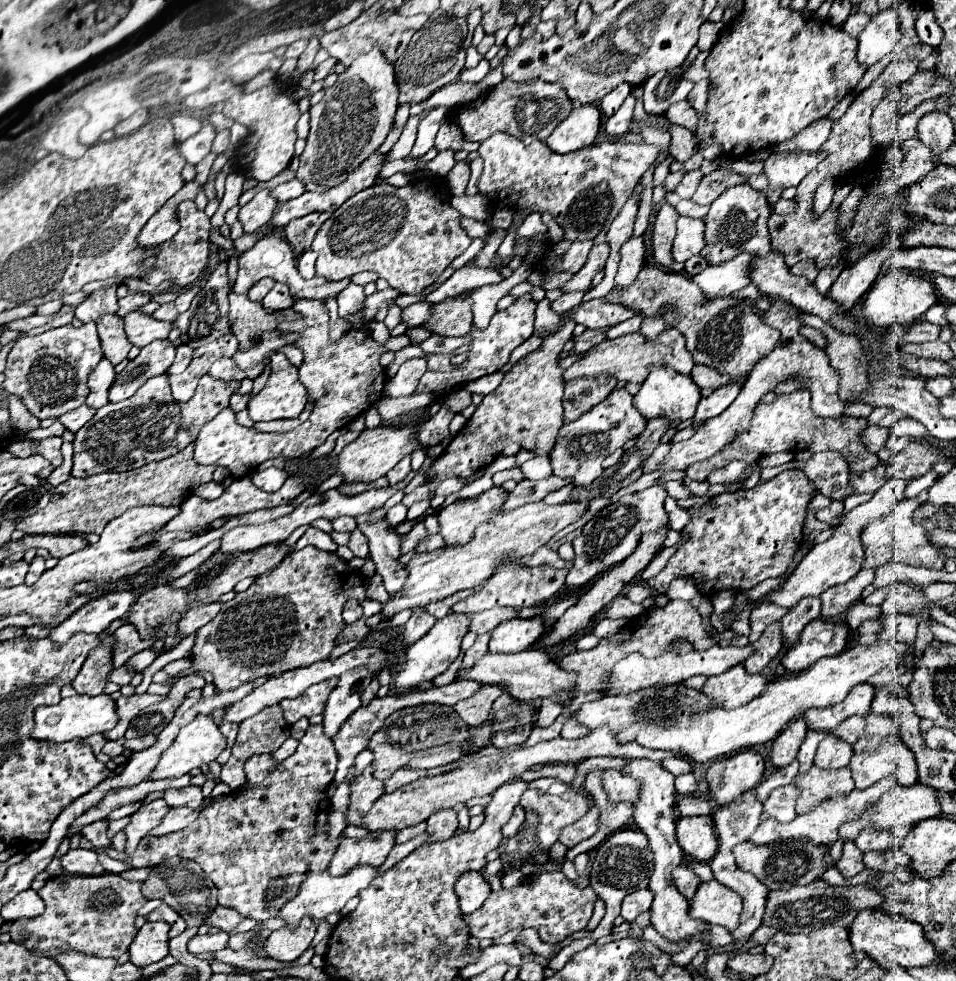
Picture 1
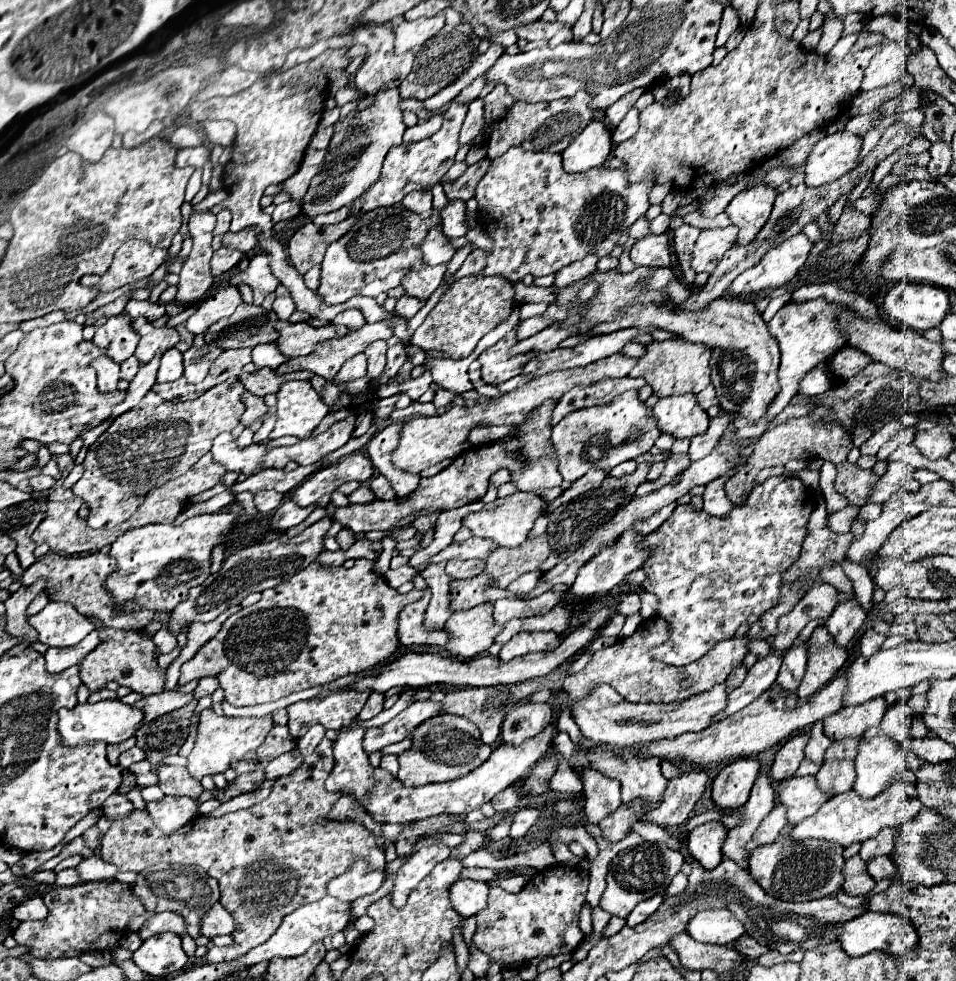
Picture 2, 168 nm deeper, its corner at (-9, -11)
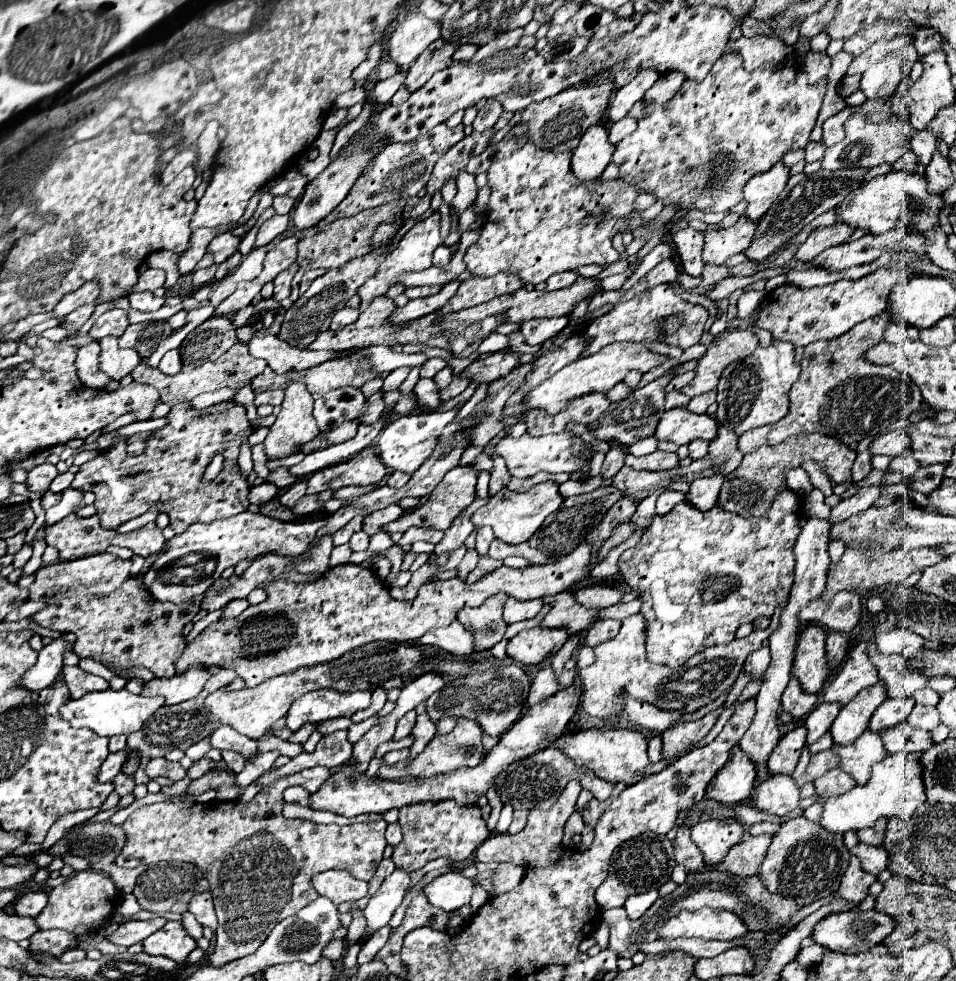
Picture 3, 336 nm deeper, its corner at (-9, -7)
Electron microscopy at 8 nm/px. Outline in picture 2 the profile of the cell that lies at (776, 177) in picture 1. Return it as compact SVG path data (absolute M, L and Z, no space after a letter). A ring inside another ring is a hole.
M845 129L825 135L811 151L805 167L805 183L819 187L853 171L861 161L863 139Z

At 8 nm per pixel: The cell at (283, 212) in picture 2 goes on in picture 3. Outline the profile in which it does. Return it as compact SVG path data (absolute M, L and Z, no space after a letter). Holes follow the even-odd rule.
M273 215L271 219L267 219L257 233L255 247L261 247L261 245L267 245L269 241L273 241L277 235L281 235L287 229L287 223L289 223L289 215Z

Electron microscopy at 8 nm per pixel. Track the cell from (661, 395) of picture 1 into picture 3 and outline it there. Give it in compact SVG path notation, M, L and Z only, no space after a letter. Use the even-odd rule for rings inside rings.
M685 407L667 409L657 425L655 437L659 441L673 441L677 445L689 445L693 439L713 441L717 435L717 423L709 415L691 413Z

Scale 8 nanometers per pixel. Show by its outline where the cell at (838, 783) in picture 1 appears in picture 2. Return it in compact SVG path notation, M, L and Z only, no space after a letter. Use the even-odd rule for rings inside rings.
M791 777L783 779L777 789L777 801L787 807L789 823L797 825L809 815L813 815L829 795L817 789L815 777Z

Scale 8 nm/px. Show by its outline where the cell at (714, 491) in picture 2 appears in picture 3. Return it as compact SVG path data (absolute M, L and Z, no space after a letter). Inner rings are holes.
M717 473L717 475L713 475L713 477L695 479L695 481L691 483L687 501L689 501L691 505L695 505L697 509L701 509L701 511L709 511L709 509L717 507L717 505L719 505L719 491L721 491L723 479L725 479L723 473Z

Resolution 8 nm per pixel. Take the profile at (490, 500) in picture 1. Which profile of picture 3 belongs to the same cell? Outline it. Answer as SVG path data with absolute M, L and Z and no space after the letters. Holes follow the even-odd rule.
M541 483L527 493L511 493L509 489L501 489L497 495L489 499L487 505L483 505L481 509L473 513L471 523L475 527L489 525L497 539L501 539L503 543L517 545L517 543L527 541L543 525L545 517L561 507L561 503L563 503L563 497L559 495L555 483Z

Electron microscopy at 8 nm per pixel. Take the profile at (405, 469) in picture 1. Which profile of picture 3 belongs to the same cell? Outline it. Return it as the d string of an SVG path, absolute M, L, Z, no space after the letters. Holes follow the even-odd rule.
M413 411L409 415L399 415L393 421L385 425L385 429L377 437L377 453L381 461L385 463L387 469L391 471L403 471L407 475L413 475L425 459L431 457L435 443L443 431L443 427L455 417L455 411L445 411L445 413L419 413Z

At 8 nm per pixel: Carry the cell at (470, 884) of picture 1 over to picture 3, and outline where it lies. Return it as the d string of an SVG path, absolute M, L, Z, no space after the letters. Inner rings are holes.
M447 873L427 883L423 891L431 905L451 913L461 909L463 905L469 905L471 895L475 891L475 881L463 877L461 873Z

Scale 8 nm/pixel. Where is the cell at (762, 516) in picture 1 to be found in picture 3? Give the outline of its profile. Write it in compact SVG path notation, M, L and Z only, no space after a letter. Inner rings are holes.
M789 487L781 489L773 503L771 509L761 515L761 517L741 517L737 513L725 511L723 507L715 507L709 511L699 511L697 507L693 507L689 501L681 501L679 505L675 505L667 515L653 517L653 523L647 527L647 531L643 533L641 541L637 543L637 547L627 549L621 557L619 557L619 569L623 573L623 579L627 581L627 585L639 593L639 599L643 601L643 617L647 621L647 661L651 663L661 663L667 667L681 667L691 655L711 647L711 645L721 645L721 643L731 643L735 639L735 631L739 625L743 623L751 623L755 617L773 615L773 609L777 605L785 605L787 597L789 597L789 587L793 585L793 571L795 571L795 559L793 559L793 543L801 531L799 525L799 517L801 517L801 505L803 505L803 497L797 495L795 491L791 491Z

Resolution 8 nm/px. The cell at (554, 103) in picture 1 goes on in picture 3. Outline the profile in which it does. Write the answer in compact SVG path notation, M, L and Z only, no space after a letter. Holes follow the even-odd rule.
M583 85L583 87L571 87L561 91L559 95L553 95L543 101L535 101L527 105L521 113L521 123L527 125L527 137L537 149L549 149L553 153L571 151L577 147L581 135L587 131L589 125L599 123L603 117L603 111L607 109L607 101L611 95L613 85Z

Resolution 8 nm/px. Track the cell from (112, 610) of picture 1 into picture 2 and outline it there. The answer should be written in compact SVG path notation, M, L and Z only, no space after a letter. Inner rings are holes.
M91 631L81 643L73 647L49 647L45 653L45 669L49 673L61 673L73 665L77 665L89 651L99 645L99 631Z

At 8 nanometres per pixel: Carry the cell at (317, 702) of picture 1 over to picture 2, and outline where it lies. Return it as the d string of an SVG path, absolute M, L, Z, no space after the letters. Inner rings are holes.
M339 689L323 699L299 701L287 707L289 731L295 739L303 737L311 725L321 723L325 729L341 729L357 719L371 691Z

